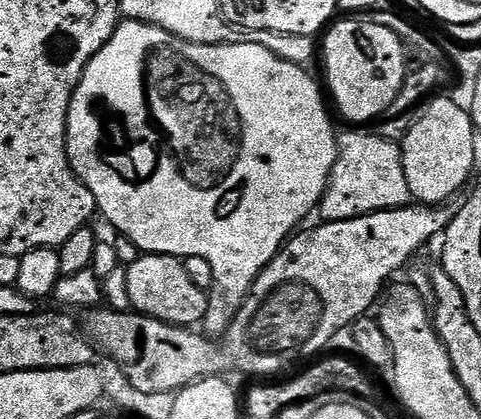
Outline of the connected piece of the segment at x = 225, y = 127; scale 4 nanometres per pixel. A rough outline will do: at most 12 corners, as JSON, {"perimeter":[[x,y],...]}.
{"perimeter":[[125,20],[69,161],[138,251],[213,269],[206,335],[309,213],[306,67]]}

